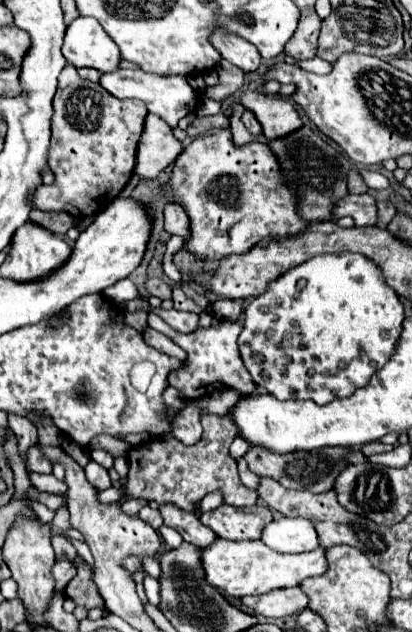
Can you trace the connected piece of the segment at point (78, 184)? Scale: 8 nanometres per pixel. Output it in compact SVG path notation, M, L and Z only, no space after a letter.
M66 65L58 77L58 91L54 95L54 115L52 115L52 141L48 149L48 167L54 173L52 185L41 184L34 191L34 209L40 211L64 211L76 219L98 215L102 209L114 201L120 191L128 185L134 165L136 165L136 149L140 135L144 131L144 119L148 109L138 99L116 99L100 83L92 83L82 79L72 65Z

